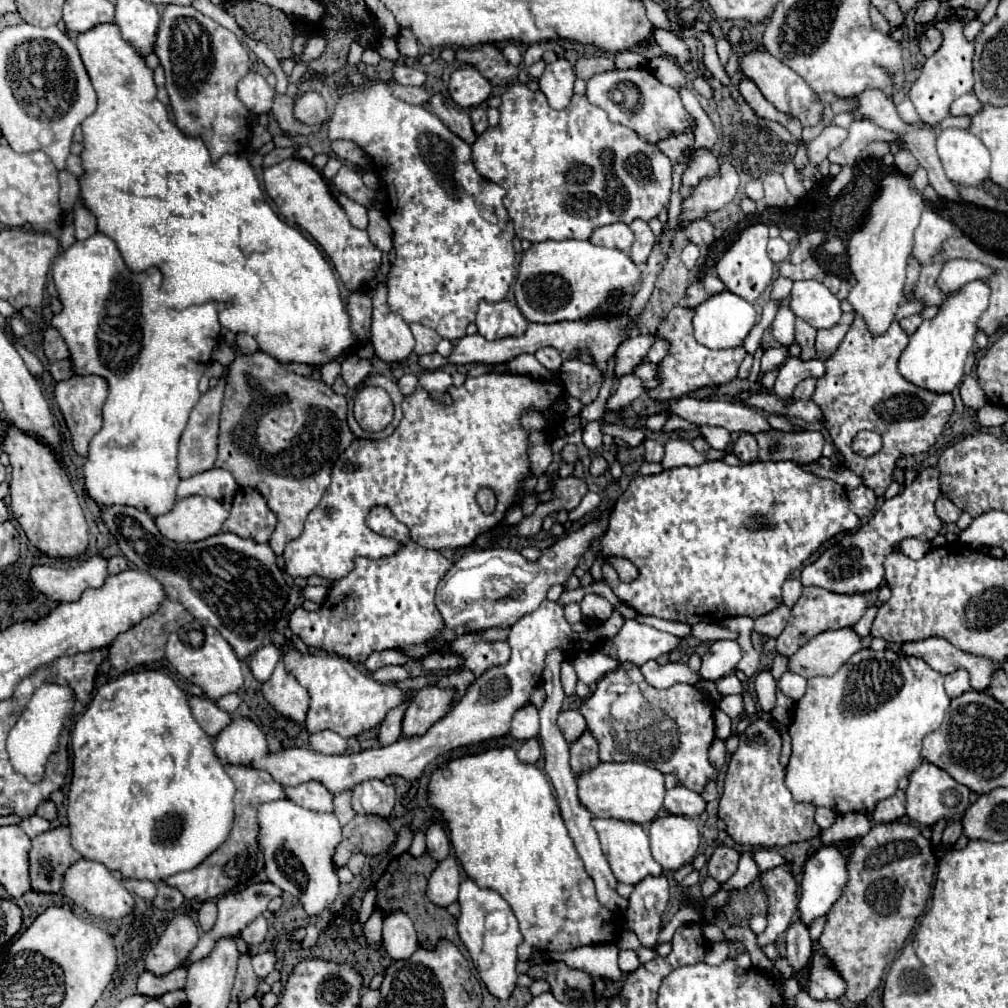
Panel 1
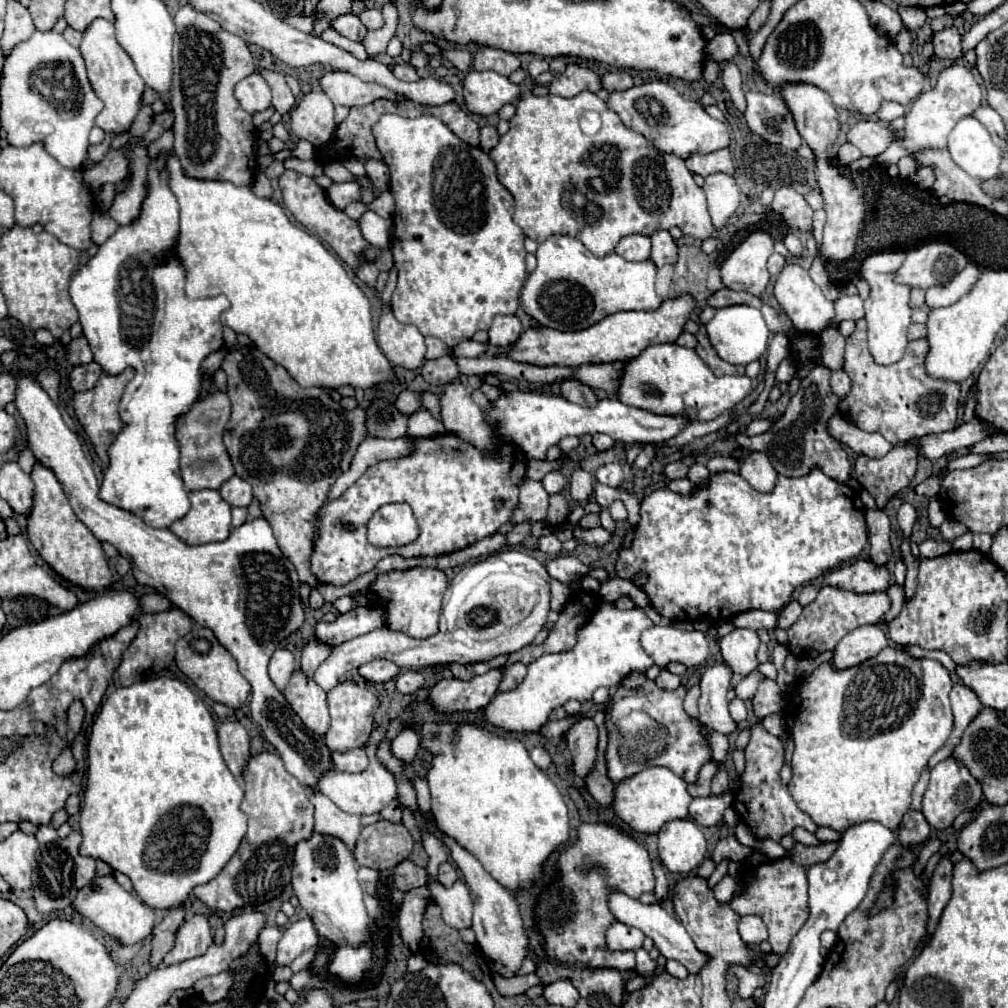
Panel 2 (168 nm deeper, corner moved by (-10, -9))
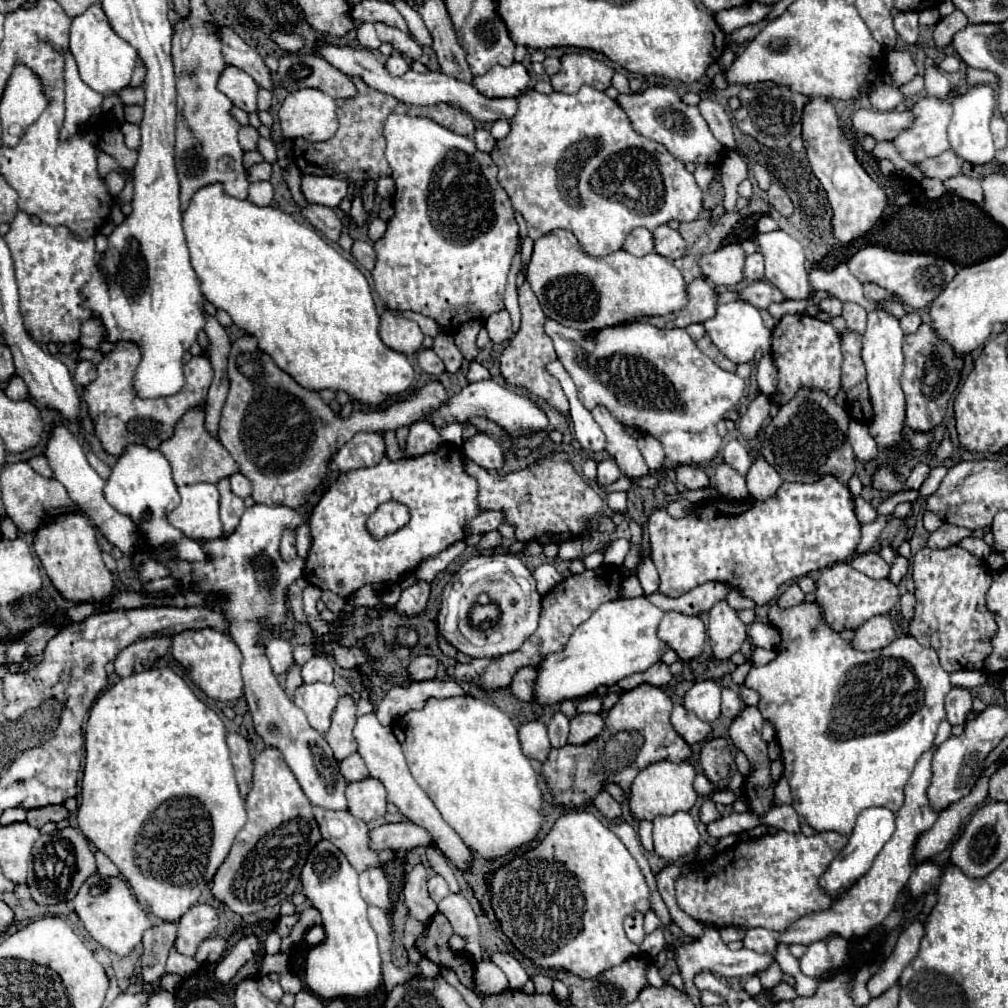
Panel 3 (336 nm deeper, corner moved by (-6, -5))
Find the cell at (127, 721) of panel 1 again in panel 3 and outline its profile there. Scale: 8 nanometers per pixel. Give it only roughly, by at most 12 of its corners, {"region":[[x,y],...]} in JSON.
{"region":[[168,666],[92,706],[78,826],[178,922],[246,824]]}

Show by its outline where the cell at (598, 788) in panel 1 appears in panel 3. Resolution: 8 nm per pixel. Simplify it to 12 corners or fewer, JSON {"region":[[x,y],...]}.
{"region":[[662,760],[638,772],[628,802],[636,820],[688,812],[696,766]]}

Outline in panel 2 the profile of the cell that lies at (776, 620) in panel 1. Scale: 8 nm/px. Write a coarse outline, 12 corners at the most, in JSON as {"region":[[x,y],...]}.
{"region":[[796,600],[786,604],[778,616],[778,628],[788,628],[800,618]]}

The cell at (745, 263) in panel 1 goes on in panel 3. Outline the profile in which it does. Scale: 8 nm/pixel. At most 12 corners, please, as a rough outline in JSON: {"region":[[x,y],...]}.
{"region":[[740,244],[704,254],[698,264],[716,286],[736,286],[746,254]]}

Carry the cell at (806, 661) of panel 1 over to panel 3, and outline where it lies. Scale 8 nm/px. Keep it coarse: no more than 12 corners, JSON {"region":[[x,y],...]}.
{"region":[[888,616],[856,628],[858,650],[878,650],[896,640]]}

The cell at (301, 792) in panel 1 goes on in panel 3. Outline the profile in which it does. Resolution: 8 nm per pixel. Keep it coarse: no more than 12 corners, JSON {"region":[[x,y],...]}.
{"region":[[314,808],[322,838],[354,870],[380,868],[368,826],[350,812]]}

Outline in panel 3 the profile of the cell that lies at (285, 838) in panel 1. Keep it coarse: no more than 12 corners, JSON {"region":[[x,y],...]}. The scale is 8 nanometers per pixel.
{"region":[[332,842],[302,868],[324,942],[306,954],[322,1000],[364,998],[382,982],[358,872]]}

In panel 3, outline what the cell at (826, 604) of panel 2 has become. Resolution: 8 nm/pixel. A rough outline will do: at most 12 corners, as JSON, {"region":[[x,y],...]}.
{"region":[[848,562],[822,570],[816,602],[832,630],[890,612],[898,586]]}

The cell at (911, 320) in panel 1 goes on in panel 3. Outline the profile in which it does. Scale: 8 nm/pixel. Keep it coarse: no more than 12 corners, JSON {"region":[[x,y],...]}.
{"region":[[908,312],[900,318],[904,334],[912,334],[920,326],[920,314]]}

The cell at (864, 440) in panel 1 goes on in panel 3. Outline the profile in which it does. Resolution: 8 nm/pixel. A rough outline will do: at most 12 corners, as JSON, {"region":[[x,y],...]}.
{"region":[[904,432],[914,448],[928,448],[932,436],[926,432]]}

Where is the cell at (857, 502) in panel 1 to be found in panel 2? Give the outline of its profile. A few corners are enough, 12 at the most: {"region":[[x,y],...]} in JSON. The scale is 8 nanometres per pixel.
{"region":[[866,510],[870,558],[886,564],[890,520],[882,510]]}

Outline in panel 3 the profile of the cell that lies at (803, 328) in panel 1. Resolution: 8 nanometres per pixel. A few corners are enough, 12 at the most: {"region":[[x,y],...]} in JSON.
{"region":[[800,390],[764,430],[786,482],[848,484],[850,416]]}

